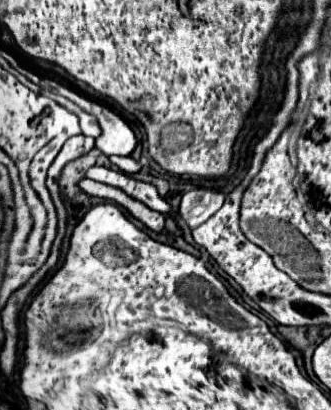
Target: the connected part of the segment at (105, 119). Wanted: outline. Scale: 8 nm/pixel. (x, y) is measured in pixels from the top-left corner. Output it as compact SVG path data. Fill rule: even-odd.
M79 91L75 95L73 92L71 95L67 93L65 97L81 105L87 113L96 116L102 130L101 137L97 139L97 149L101 149L105 155L121 155L121 157L129 157L135 151L137 147L135 133L117 113L111 113L111 109L103 107L101 103L93 101Z

